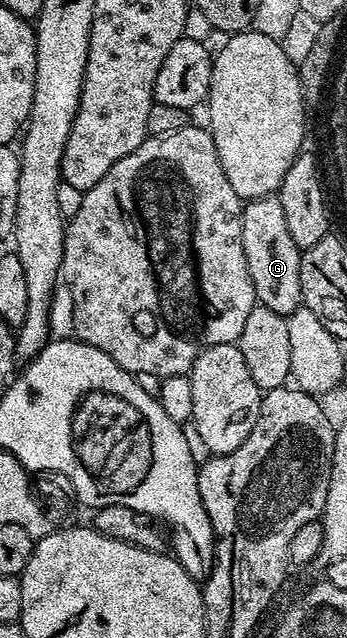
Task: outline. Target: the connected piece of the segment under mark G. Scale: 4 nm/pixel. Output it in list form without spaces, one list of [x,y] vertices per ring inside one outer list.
[[[277,195],[255,197],[243,204],[240,243],[244,243],[248,275],[252,275],[257,304],[270,308],[285,318],[302,308],[300,259],[303,250],[296,247],[296,239],[292,239],[292,234],[288,231],[284,203],[280,203]]]

